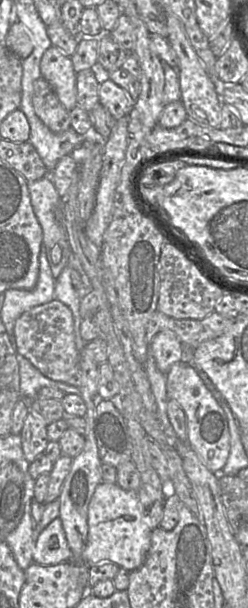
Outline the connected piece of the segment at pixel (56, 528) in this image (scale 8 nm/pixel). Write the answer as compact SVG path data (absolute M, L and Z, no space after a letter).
M59 518L48 524L39 534L33 553L33 563L57 565L74 560Z

